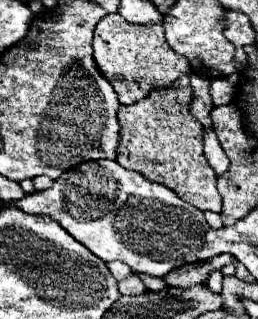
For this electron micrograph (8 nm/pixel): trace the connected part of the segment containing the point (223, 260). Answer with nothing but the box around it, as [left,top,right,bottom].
[162,254,234,288]

